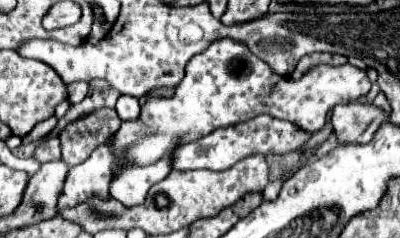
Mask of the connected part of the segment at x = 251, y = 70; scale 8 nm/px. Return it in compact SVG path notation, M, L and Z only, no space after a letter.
M218 39L188 61L186 75L172 97L148 97L138 119L122 121L110 141L100 145L84 163L70 167L62 197L58 197L58 213L68 207L78 207L90 197L106 201L110 197L110 181L116 173L130 165L146 167L160 161L178 141L190 143L214 129L236 125L258 115L286 119L312 133L324 127L324 117L334 105L352 103L368 91L370 79L366 71L350 63L312 65L300 79L292 79L274 73L270 65L256 57L242 41Z

